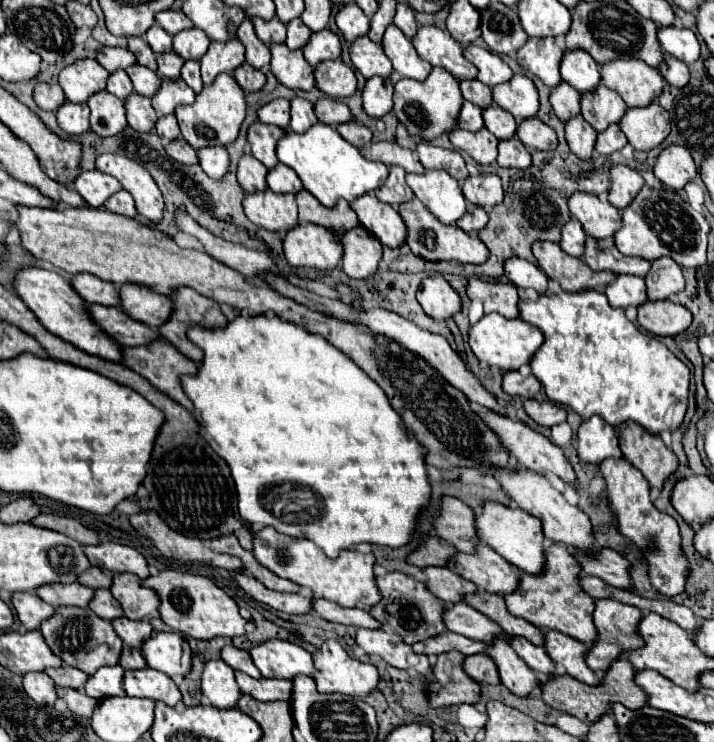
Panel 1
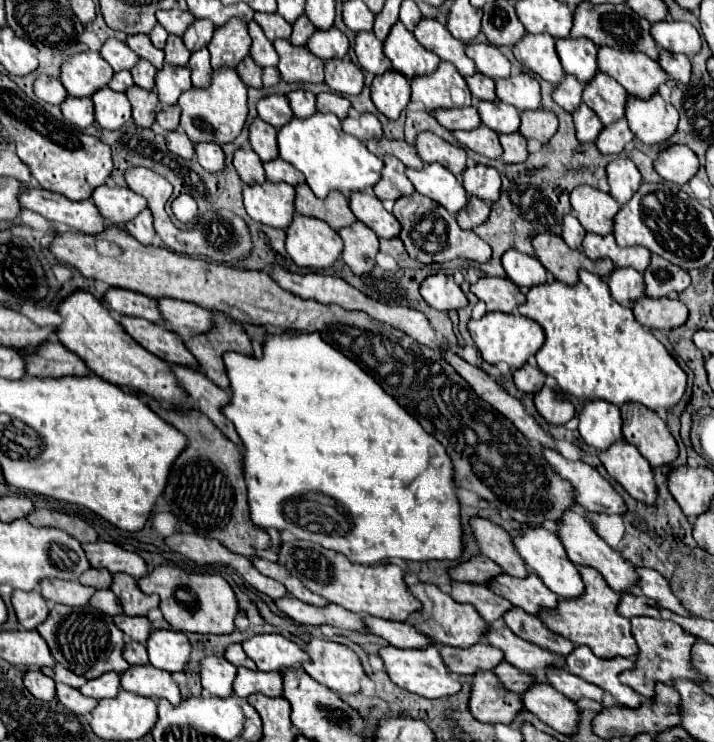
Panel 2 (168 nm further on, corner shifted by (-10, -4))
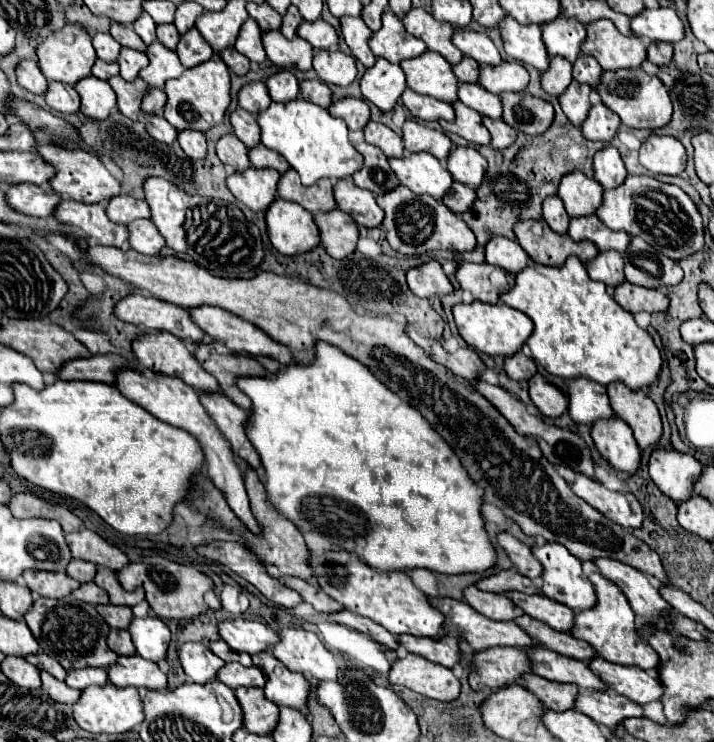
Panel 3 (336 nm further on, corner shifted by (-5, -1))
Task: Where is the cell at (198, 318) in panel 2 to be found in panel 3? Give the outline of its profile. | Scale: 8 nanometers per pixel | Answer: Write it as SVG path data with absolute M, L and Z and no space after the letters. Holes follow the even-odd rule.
M201 305L201 307L195 307L195 309L189 309L189 315L193 319L193 323L197 327L201 327L213 343L225 347L227 351L231 353L249 353L249 355L271 355L275 357L281 365L289 365L293 361L289 349L281 343L275 343L269 335L265 335L263 331L259 331L255 325L251 325L249 321L221 309L221 307L211 307L211 305Z

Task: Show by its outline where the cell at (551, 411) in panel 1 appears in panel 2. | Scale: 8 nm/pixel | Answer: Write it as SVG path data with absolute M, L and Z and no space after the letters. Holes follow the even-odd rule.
M544 386L542 390L538 390L534 394L534 404L536 404L536 410L540 412L540 416L548 424L554 424L554 426L566 424L568 420L572 420L576 416L574 404L570 400L562 398L562 394L558 394L556 390L552 390L548 386Z

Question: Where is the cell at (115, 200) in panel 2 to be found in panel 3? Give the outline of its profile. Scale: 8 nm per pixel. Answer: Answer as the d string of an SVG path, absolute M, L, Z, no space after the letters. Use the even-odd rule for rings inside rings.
M115 195L107 201L105 205L105 213L111 221L115 223L131 223L135 219L149 219L151 211L149 211L149 205L143 201L143 199L135 199L131 195Z

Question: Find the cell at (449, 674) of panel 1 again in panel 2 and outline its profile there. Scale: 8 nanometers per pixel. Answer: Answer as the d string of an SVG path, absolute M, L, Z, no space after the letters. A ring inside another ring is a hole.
M480 672L472 678L470 712L486 724L510 724L524 710L522 696L506 690L494 672Z

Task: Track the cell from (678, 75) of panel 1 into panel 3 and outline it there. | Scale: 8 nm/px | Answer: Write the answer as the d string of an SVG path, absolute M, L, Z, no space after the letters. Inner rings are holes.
M651 43L647 49L647 59L651 63L655 63L657 67L663 67L667 63L671 63L671 53L673 53L673 45L671 43Z

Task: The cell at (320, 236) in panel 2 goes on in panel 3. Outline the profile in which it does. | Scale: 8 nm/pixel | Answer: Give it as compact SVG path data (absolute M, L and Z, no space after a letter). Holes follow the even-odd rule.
M275 199L265 213L267 233L273 247L283 255L303 255L321 243L313 215L301 205Z

